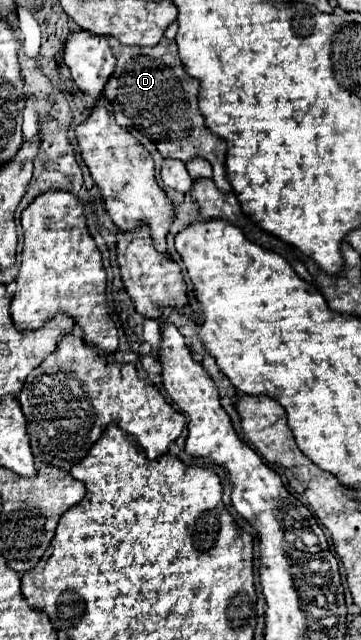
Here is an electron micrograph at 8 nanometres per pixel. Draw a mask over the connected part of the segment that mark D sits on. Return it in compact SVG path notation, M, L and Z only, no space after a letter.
M107 37L115 51L115 73L107 79L103 89L105 97L113 105L115 119L123 129L135 129L155 143L159 153L167 159L189 161L191 157L203 157L213 167L213 181L219 191L231 191L231 183L225 173L227 143L221 137L207 131L205 119L199 113L199 81L181 65L175 41L159 41L155 47L129 47Z

